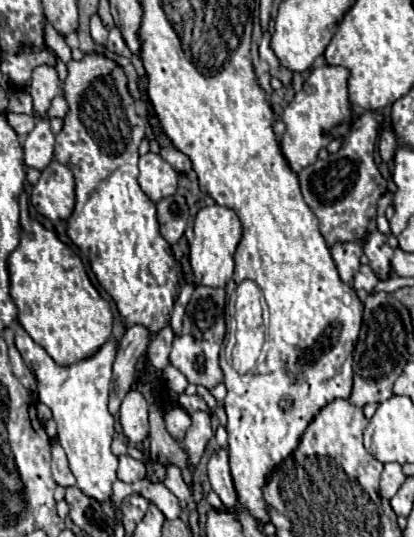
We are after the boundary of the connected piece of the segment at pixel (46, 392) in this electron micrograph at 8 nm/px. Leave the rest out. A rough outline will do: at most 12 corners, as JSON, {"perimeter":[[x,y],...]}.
{"perimeter":[[22,325],[16,349],[52,409],[76,487],[112,497],[108,391],[118,343],[60,367]]}

